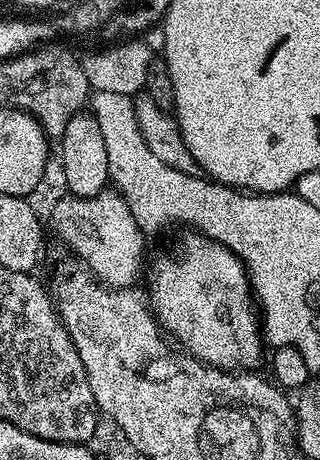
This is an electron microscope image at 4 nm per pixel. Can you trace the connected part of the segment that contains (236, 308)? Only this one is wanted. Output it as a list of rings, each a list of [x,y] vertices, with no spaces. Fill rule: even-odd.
[[[188,233],[188,236],[184,239],[184,248],[180,251],[180,256],[177,259],[171,259],[170,256],[164,255],[161,259],[156,259],[152,263],[152,268],[147,268],[146,279],[148,275],[148,287],[146,286],[146,298],[149,307],[152,309],[153,315],[156,316],[158,322],[160,322],[161,327],[164,328],[165,332],[183,350],[187,351],[188,354],[193,355],[198,361],[207,363],[209,367],[220,367],[224,371],[246,371],[251,372],[260,363],[260,358],[263,357],[264,351],[266,355],[266,343],[262,338],[262,319],[258,314],[257,304],[254,302],[254,296],[252,294],[252,284],[248,282],[248,271],[244,267],[244,263],[238,256],[234,254],[230,249],[226,249],[220,243],[214,243],[211,239],[204,238],[203,235],[199,233]]]

